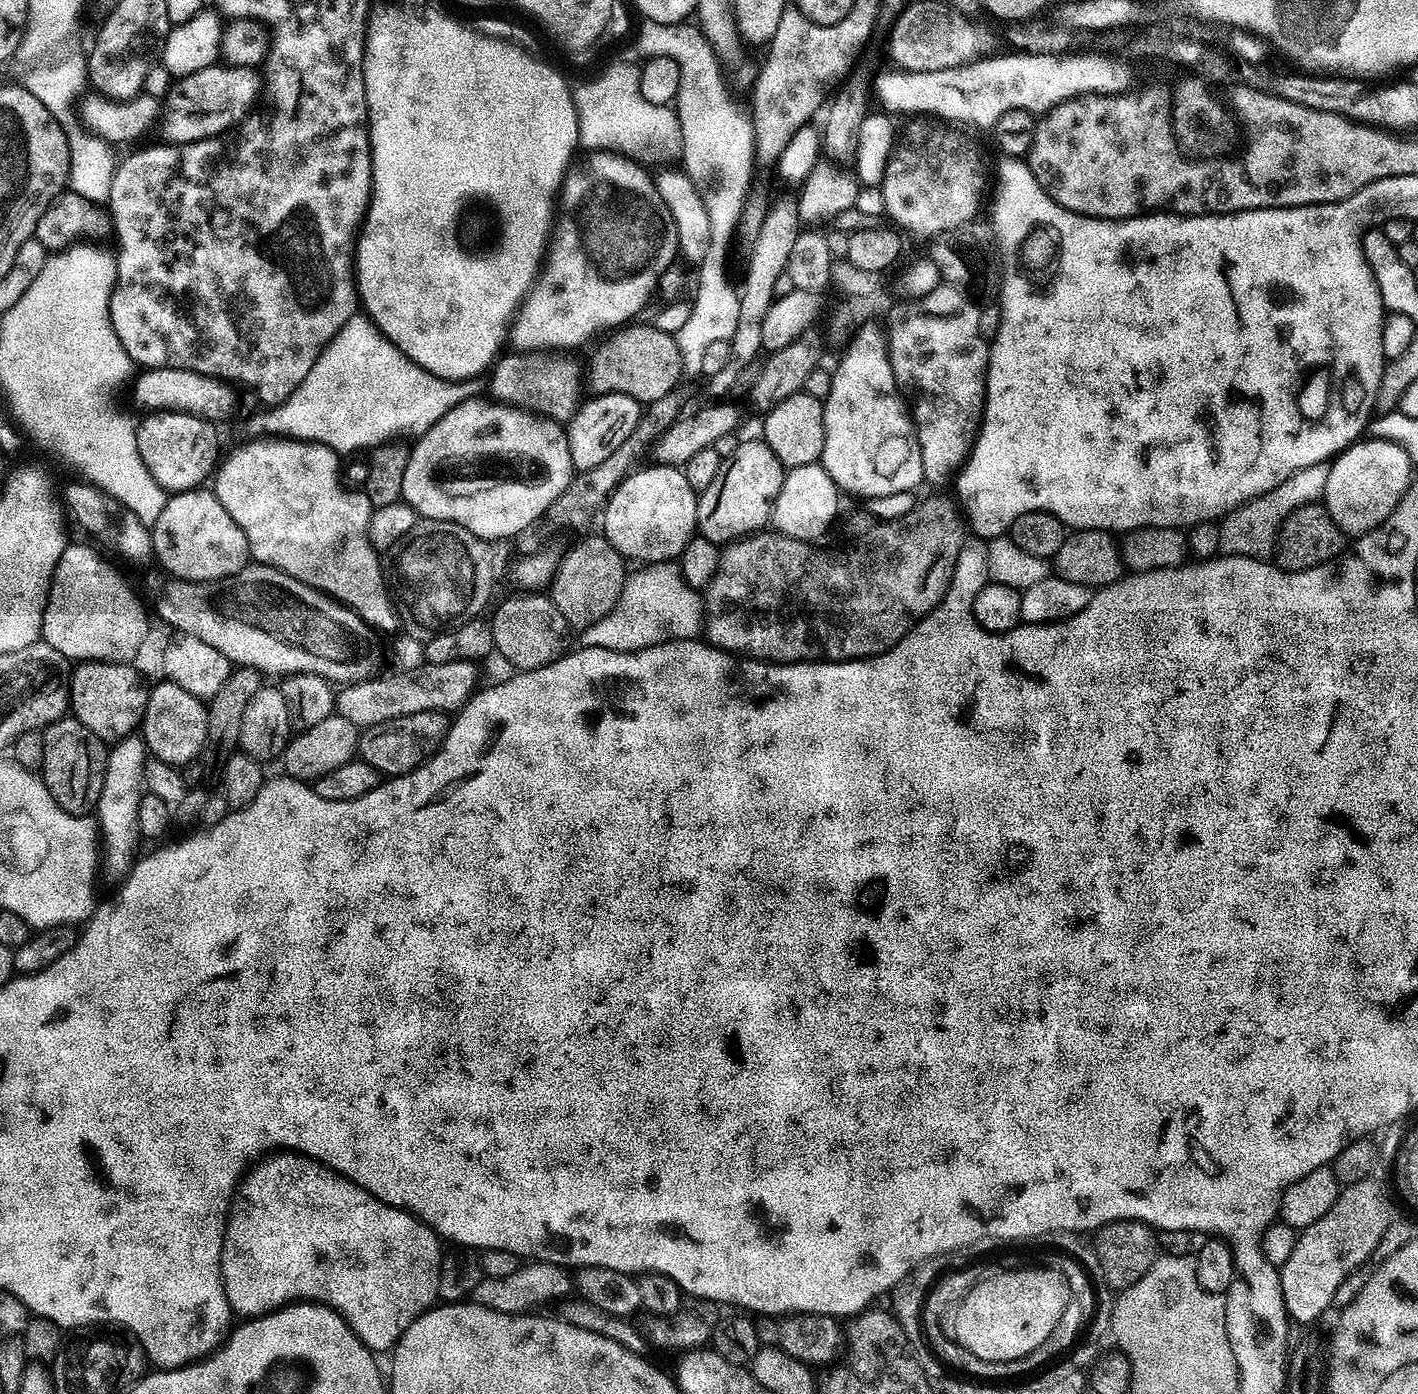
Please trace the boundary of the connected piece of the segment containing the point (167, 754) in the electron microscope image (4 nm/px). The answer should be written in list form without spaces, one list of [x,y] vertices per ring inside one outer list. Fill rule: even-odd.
[[[164,678],[151,685],[142,719],[142,735],[155,759],[183,766],[205,751],[208,710],[205,701]]]

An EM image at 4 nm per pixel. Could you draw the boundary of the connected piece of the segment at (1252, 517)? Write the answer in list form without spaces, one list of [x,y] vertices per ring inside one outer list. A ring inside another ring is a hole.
[[[1328,462],[1306,466],[1306,470],[1298,470],[1298,474],[1282,482],[1282,486],[1266,490],[1266,494],[1228,513],[1220,524],[1220,552],[1229,556],[1252,556],[1256,560],[1271,557],[1277,551],[1281,529],[1287,520],[1300,507],[1323,501],[1326,478],[1330,478],[1331,469]]]

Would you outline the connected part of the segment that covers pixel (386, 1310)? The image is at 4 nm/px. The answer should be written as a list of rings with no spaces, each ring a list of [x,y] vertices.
[[[280,1152],[277,1154],[269,1155],[266,1159],[263,1159],[256,1167],[253,1167],[251,1171],[245,1175],[244,1179],[240,1181],[238,1189],[238,1195],[233,1199],[231,1209],[228,1213],[228,1225],[224,1231],[224,1245],[222,1246],[222,1258],[220,1259],[220,1276],[224,1279],[224,1289],[226,1290],[226,1298],[228,1299],[228,1305],[232,1307],[233,1313],[240,1318],[251,1318],[253,1316],[263,1315],[265,1312],[269,1312],[278,1308],[287,1302],[317,1302],[319,1304],[326,1304],[329,1308],[333,1308],[334,1311],[339,1312],[343,1320],[348,1323],[354,1330],[359,1340],[365,1344],[366,1347],[374,1354],[381,1354],[380,1352],[387,1353],[389,1350],[395,1348],[396,1344],[400,1340],[402,1333],[406,1331],[413,1324],[413,1322],[429,1308],[433,1307],[437,1303],[440,1291],[438,1290],[438,1274],[440,1273],[440,1267],[442,1266],[442,1258],[444,1257],[445,1249],[442,1245],[441,1237],[437,1236],[430,1226],[426,1226],[422,1223],[417,1216],[413,1216],[410,1212],[404,1212],[401,1208],[395,1208],[390,1206],[386,1202],[382,1202],[378,1198],[374,1198],[374,1194],[370,1194],[366,1190],[362,1190],[362,1186],[358,1186],[354,1182],[350,1182],[345,1176],[340,1176],[333,1170],[333,1168],[327,1168],[325,1164],[319,1164],[316,1160],[311,1160],[308,1156],[301,1156],[299,1152]]]

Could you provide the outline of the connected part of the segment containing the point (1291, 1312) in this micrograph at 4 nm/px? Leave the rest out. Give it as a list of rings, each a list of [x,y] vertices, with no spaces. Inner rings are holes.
[[[1376,1178],[1341,1187],[1340,1196],[1334,1202],[1334,1206],[1330,1206],[1330,1210],[1326,1210],[1326,1214],[1322,1214],[1318,1222],[1306,1226],[1297,1235],[1290,1258],[1286,1258],[1286,1262],[1279,1265],[1282,1298],[1286,1302],[1289,1321],[1296,1323],[1297,1320],[1300,1324],[1312,1324],[1328,1307],[1330,1309],[1333,1307],[1338,1286],[1342,1286],[1342,1282],[1346,1282],[1348,1276],[1360,1270],[1368,1259],[1371,1261],[1375,1257],[1378,1242],[1382,1242],[1382,1234],[1386,1234],[1393,1216],[1394,1213],[1388,1209],[1388,1196],[1380,1189]]]

